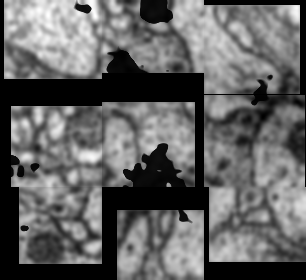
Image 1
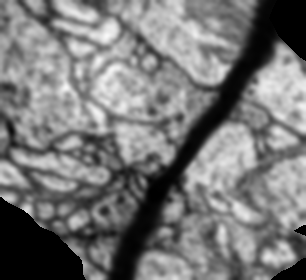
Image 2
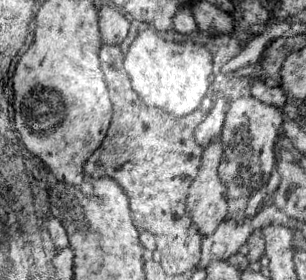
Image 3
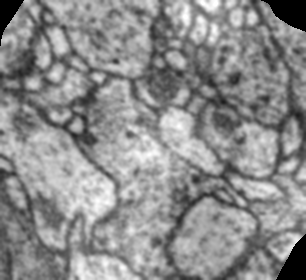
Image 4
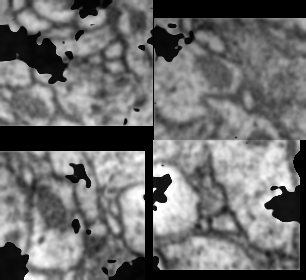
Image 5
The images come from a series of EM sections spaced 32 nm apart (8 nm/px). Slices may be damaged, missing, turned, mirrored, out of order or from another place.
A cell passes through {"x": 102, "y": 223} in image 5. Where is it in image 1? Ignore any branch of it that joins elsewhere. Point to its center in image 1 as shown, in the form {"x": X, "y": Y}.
{"x": 131, "y": 254}

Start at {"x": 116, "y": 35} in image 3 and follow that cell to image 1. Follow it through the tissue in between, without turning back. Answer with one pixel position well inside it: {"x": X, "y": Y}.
{"x": 261, "y": 215}

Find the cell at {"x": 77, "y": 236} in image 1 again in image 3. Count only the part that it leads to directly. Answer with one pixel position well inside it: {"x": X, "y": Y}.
{"x": 273, "y": 94}

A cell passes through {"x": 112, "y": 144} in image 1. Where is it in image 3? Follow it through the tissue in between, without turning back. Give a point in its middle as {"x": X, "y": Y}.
{"x": 205, "y": 202}

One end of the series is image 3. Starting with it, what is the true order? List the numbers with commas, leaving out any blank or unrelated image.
3, 2, 5, 4, 1

